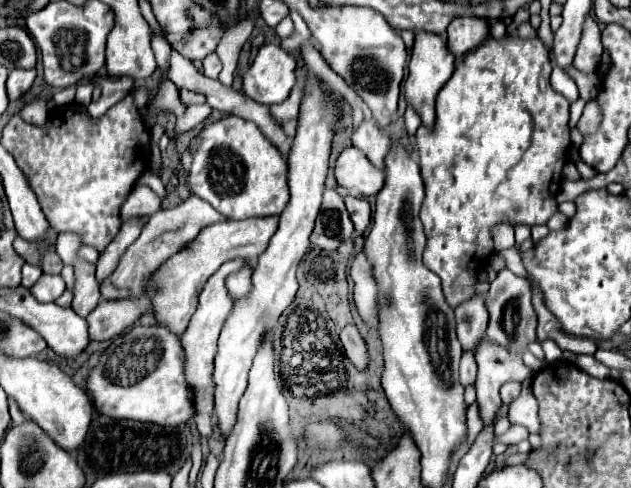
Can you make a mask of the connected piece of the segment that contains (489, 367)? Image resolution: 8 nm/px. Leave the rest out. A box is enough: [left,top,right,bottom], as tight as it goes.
[476,336,532,426]

